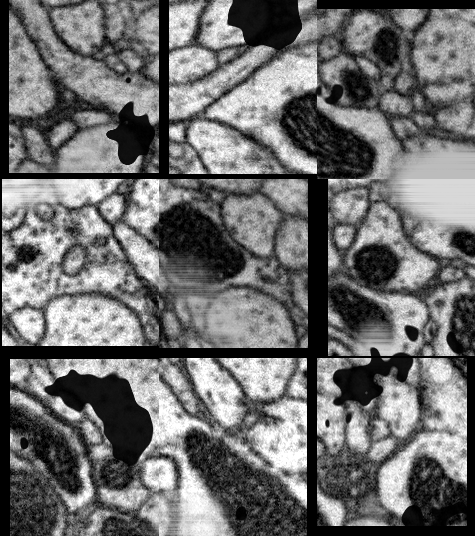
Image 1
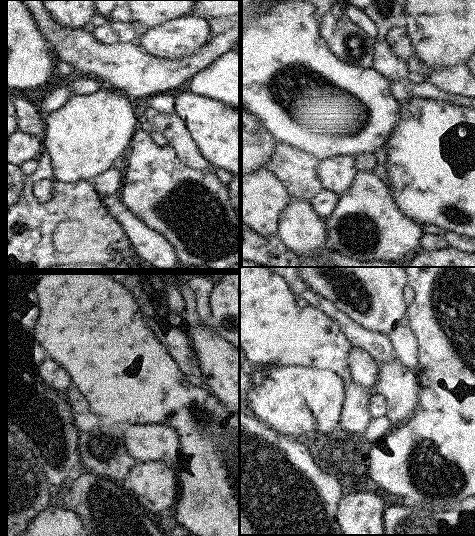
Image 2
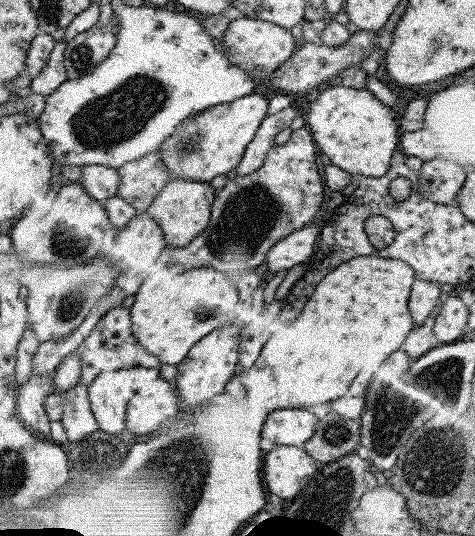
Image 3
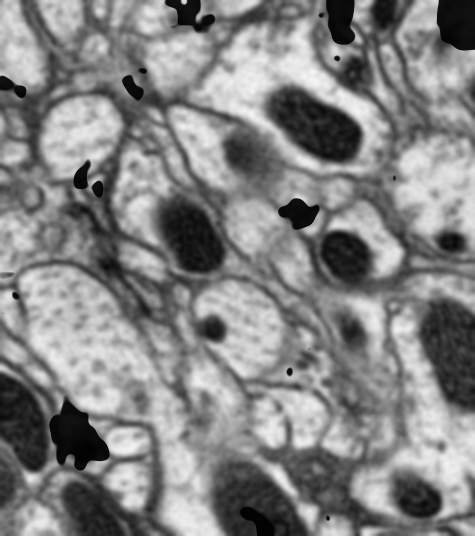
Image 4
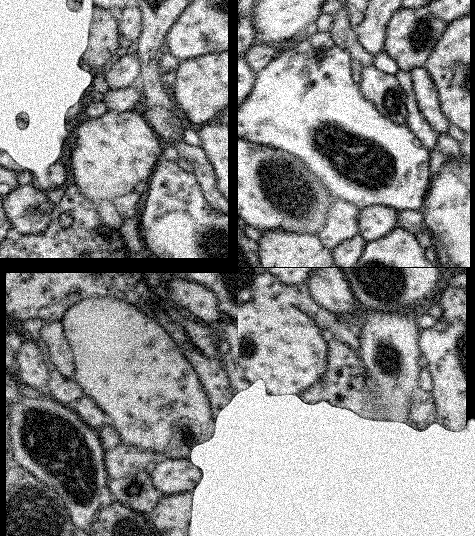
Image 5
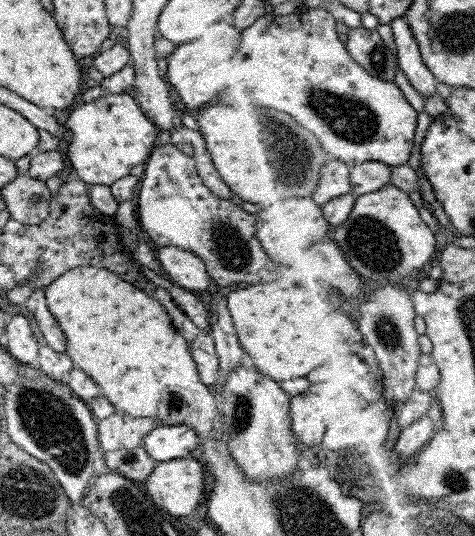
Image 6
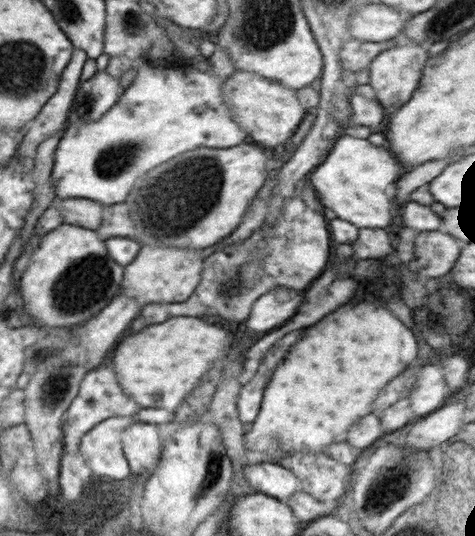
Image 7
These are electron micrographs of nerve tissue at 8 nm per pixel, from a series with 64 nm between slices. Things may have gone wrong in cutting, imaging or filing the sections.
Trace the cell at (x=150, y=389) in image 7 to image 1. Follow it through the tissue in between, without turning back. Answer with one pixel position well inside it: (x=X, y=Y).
(x=257, y=333)

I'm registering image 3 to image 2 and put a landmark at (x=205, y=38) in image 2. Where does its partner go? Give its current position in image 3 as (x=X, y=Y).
(x=238, y=37)

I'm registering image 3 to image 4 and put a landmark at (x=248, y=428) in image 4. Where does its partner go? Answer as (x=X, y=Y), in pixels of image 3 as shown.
(x=166, y=412)

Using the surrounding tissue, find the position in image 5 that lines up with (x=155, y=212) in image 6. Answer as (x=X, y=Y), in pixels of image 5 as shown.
(x=160, y=230)

